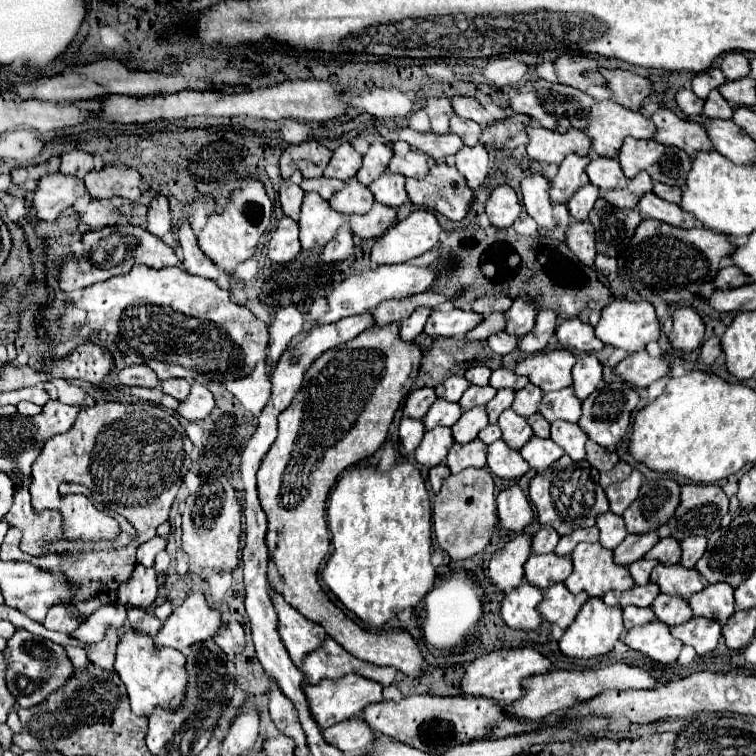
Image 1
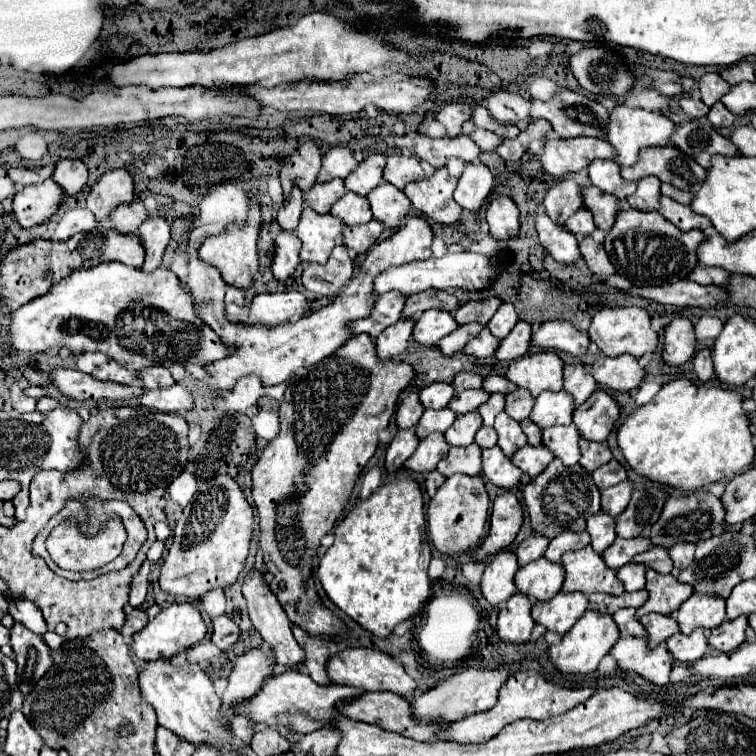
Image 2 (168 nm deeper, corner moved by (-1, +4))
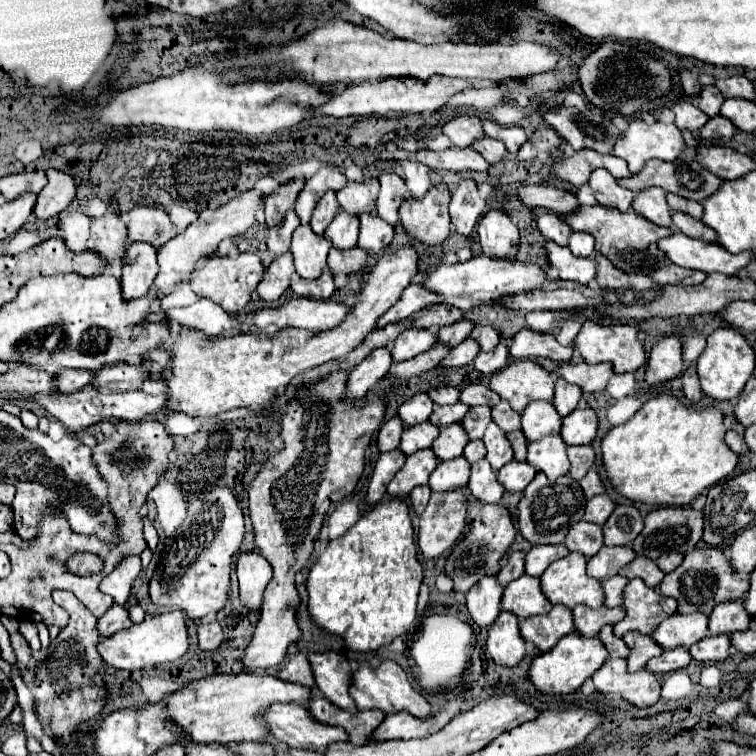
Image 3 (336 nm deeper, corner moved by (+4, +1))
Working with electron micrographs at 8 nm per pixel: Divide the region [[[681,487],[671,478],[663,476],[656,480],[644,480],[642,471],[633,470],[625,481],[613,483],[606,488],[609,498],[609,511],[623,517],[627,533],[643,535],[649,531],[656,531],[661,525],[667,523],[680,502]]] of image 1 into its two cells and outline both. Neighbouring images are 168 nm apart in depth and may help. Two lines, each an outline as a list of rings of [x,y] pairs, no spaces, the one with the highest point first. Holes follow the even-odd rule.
[[[633,470],[625,481],[613,483],[606,488],[605,493],[609,498],[609,511],[615,515],[623,515],[627,507],[638,497],[640,486],[644,478],[642,471]]]
[[[671,478],[644,480],[638,497],[627,507],[623,517],[627,533],[643,535],[667,523],[680,502],[681,487]]]

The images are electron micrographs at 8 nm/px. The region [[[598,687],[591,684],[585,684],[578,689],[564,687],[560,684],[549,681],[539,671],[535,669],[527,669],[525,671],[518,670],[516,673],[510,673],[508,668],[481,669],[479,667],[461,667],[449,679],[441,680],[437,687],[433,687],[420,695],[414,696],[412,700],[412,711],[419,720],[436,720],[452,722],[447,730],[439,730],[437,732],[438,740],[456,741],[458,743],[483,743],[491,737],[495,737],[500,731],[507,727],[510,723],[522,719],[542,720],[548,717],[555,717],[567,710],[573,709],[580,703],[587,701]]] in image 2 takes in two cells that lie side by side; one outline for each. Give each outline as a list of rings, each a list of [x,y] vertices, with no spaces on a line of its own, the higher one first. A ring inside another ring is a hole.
[[[461,667],[449,679],[441,680],[433,687],[412,700],[412,711],[419,720],[456,722],[464,717],[491,709],[499,700],[499,690],[510,676],[508,668],[481,669],[479,667]]]
[[[535,669],[518,670],[516,673],[510,674],[502,689],[499,690],[499,700],[496,701],[495,706],[452,722],[447,730],[437,732],[438,740],[456,741],[465,744],[483,743],[490,740],[491,737],[495,737],[504,727],[515,721],[522,719],[542,720],[561,715],[561,713],[565,713],[567,710],[571,710],[580,703],[587,701],[597,690],[598,687],[591,684],[585,684],[578,689],[564,687],[560,684],[556,685]]]

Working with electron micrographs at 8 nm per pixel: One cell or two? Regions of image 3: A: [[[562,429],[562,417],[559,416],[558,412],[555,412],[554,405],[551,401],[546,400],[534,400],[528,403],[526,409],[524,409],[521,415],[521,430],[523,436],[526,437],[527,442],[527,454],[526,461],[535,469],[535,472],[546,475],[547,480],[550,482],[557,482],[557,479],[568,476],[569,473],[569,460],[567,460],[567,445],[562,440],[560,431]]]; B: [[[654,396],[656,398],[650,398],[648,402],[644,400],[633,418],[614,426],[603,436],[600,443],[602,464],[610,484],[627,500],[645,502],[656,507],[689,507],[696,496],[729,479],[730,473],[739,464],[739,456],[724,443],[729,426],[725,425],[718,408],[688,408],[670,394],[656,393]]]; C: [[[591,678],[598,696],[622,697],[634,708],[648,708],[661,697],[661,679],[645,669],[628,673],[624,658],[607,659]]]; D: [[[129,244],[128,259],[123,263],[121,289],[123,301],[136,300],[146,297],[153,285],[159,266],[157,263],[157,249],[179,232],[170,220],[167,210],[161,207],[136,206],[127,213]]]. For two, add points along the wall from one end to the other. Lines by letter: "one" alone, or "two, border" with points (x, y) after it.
A: two, border (559, 435), (543, 435), (529, 443)
B: one
C: one
D: two, border (130, 242), (145, 241), (156, 249)

